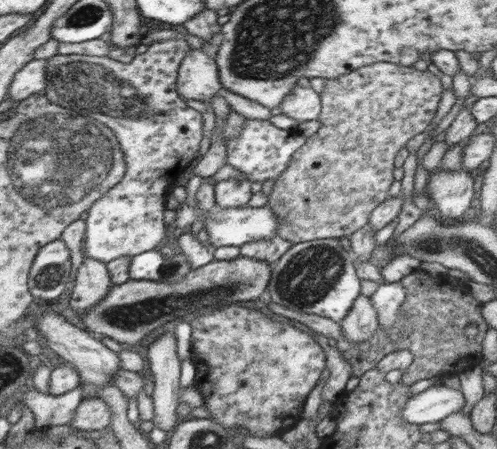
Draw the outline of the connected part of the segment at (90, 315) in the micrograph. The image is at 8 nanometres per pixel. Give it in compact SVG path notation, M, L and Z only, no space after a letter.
M238 256L233 260L213 261L203 268L192 269L182 281L134 280L124 284L112 285L106 293L106 298L96 303L94 307L80 311L80 320L89 332L108 336L122 344L140 344L152 330L172 322L176 318L184 318L196 310L218 308L241 300L253 300L266 297L272 268L268 262L254 260L246 256Z

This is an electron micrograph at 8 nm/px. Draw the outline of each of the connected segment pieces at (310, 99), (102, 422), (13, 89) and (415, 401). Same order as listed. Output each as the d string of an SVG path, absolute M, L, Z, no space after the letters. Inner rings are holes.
M295 85L279 106L282 114L298 122L318 121L322 111L320 94L311 86Z
M98 398L83 400L76 408L72 421L68 425L78 431L105 431L110 426L111 412L108 406Z
M34 59L24 65L8 85L8 96L12 102L24 100L46 88L46 59Z
M445 385L431 386L406 402L401 418L402 421L418 425L440 422L450 413L461 411L465 403L461 390Z

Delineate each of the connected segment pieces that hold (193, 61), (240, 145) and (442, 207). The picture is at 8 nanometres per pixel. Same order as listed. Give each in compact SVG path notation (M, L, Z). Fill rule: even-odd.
M190 48L177 74L177 94L183 100L208 101L222 88L218 65L202 49Z
M245 119L239 134L227 140L225 164L240 170L251 183L276 181L285 172L294 152L306 144L306 140L299 128L283 130L273 126L269 120Z
M438 166L430 172L424 194L431 199L432 205L440 210L443 218L451 218L453 221L470 208L475 182L467 171L462 168L449 172Z

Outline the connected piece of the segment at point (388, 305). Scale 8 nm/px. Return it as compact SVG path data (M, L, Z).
M400 281L379 285L372 293L372 304L378 310L380 330L382 327L392 327L396 322L398 310L406 300L406 295L406 288L400 284Z

